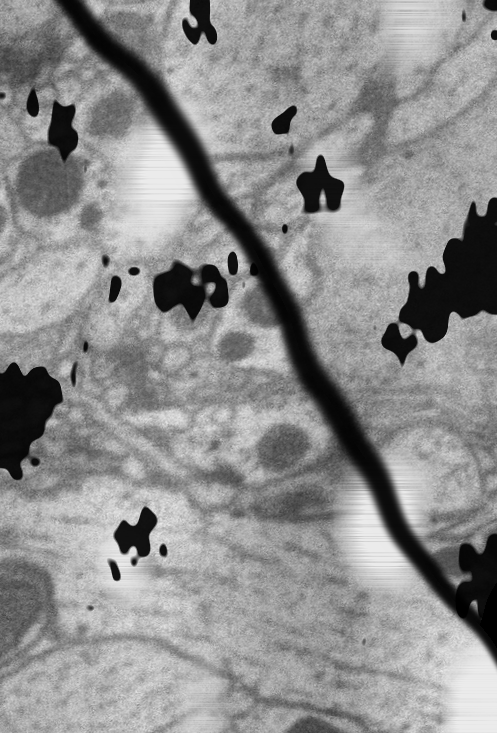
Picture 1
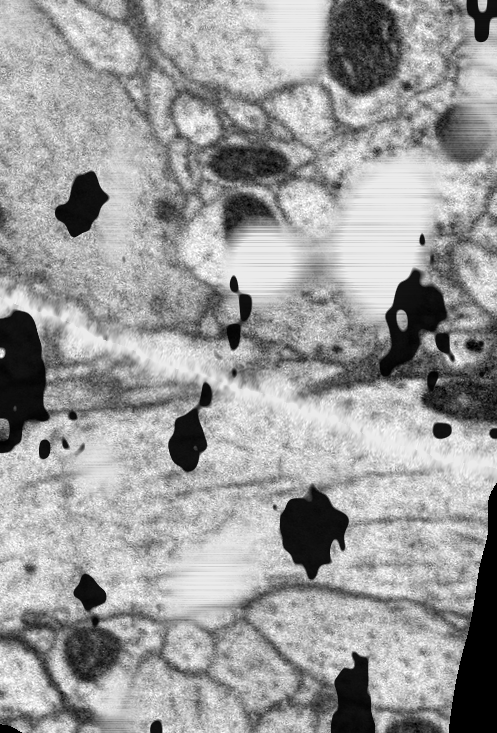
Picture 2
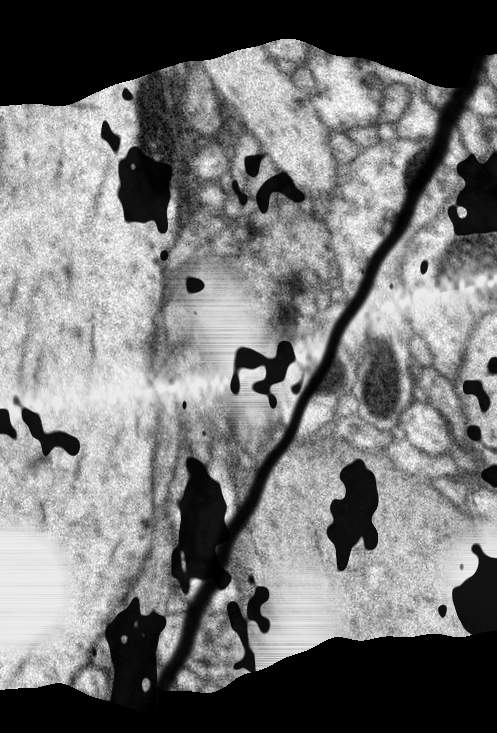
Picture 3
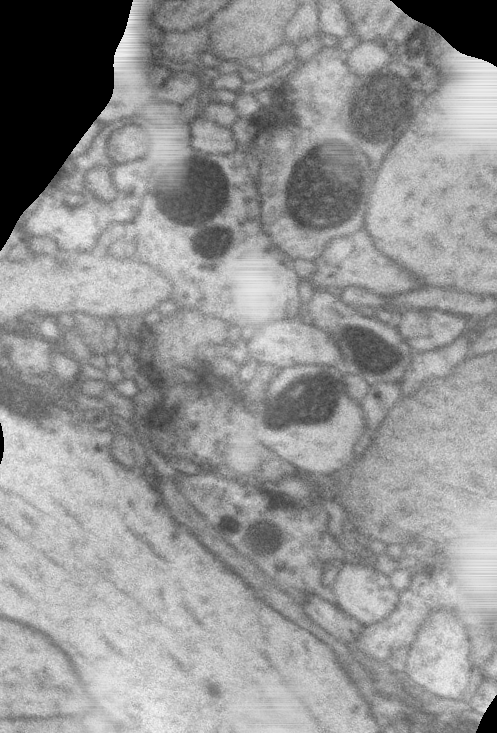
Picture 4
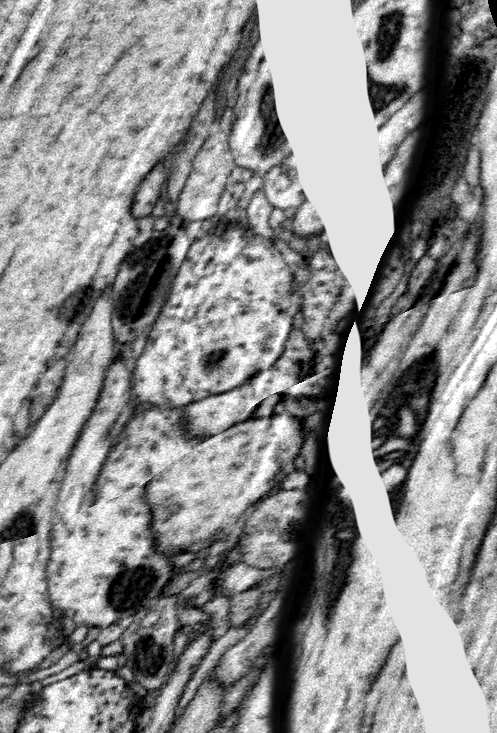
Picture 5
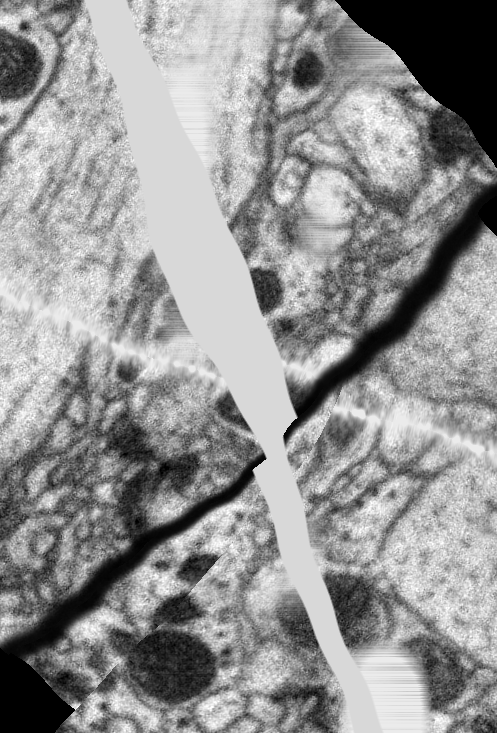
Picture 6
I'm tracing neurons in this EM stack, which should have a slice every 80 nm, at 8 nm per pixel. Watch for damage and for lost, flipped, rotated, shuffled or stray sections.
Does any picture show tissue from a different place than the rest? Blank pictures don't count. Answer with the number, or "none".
5

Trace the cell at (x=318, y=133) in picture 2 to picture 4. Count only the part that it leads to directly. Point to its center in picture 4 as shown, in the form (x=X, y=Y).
(x=356, y=261)

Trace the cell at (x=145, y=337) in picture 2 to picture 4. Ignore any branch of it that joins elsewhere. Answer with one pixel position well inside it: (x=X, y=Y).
(x=362, y=592)

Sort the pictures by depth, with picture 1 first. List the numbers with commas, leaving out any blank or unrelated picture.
1, 6, 4, 3, 2

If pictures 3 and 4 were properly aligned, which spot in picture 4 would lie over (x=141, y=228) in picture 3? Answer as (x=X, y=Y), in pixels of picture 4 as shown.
(x=85, y=460)

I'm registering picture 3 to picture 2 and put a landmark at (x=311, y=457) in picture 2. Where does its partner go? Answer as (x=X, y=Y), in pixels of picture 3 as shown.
(x=85, y=285)

